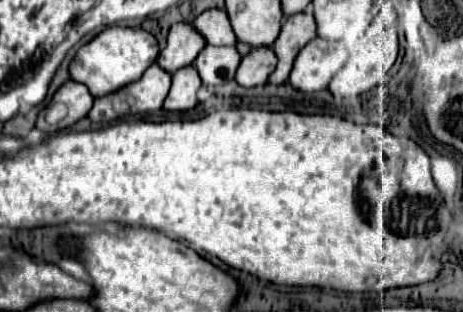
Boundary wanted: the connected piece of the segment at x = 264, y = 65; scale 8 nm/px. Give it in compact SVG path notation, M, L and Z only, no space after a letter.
M258 47L252 49L236 71L236 83L242 87L256 87L264 85L268 81L268 75L276 67L276 55L270 47Z

